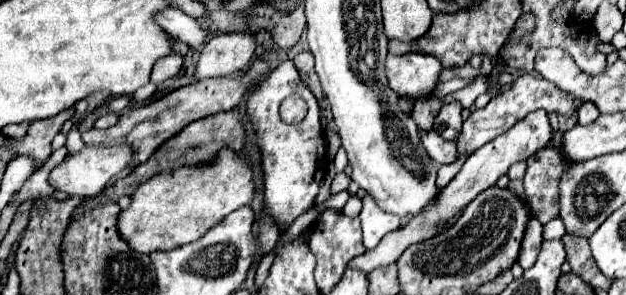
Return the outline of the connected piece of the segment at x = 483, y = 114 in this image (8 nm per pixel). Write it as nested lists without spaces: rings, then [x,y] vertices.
[[[521,75],[519,81],[513,83],[513,87],[501,91],[501,95],[495,95],[487,107],[483,109],[475,109],[471,111],[471,115],[465,119],[463,123],[463,131],[457,137],[457,155],[459,157],[467,157],[469,153],[477,151],[481,145],[485,145],[487,141],[495,139],[497,135],[505,133],[507,129],[511,129],[519,119],[523,119],[527,113],[535,111],[535,109],[545,109],[545,111],[557,111],[563,113],[565,117],[569,117],[583,101],[569,97],[565,91],[561,91],[559,87],[555,87],[551,81],[547,79],[539,79],[539,77],[531,77],[531,75]]]

